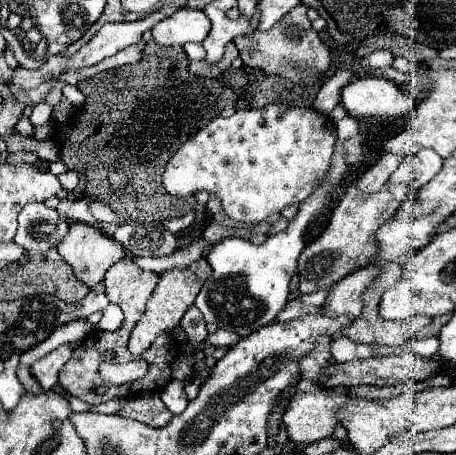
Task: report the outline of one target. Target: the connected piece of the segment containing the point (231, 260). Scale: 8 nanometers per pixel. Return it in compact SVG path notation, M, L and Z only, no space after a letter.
M347 115L341 121L337 121L335 127L337 143L331 157L331 167L323 177L323 183L315 187L313 193L299 205L297 215L289 221L289 227L285 231L269 235L263 245L253 245L251 241L245 241L241 237L229 237L211 247L207 261L213 269L213 275L205 281L195 299L195 307L203 313L207 323L217 323L227 331L235 331L241 337L247 337L263 325L273 323L277 313L287 305L289 281L291 275L297 271L297 259L305 247L303 231L309 225L309 221L323 211L333 189L343 181L345 173L351 169L345 161L343 143L361 131L361 121L357 117Z

